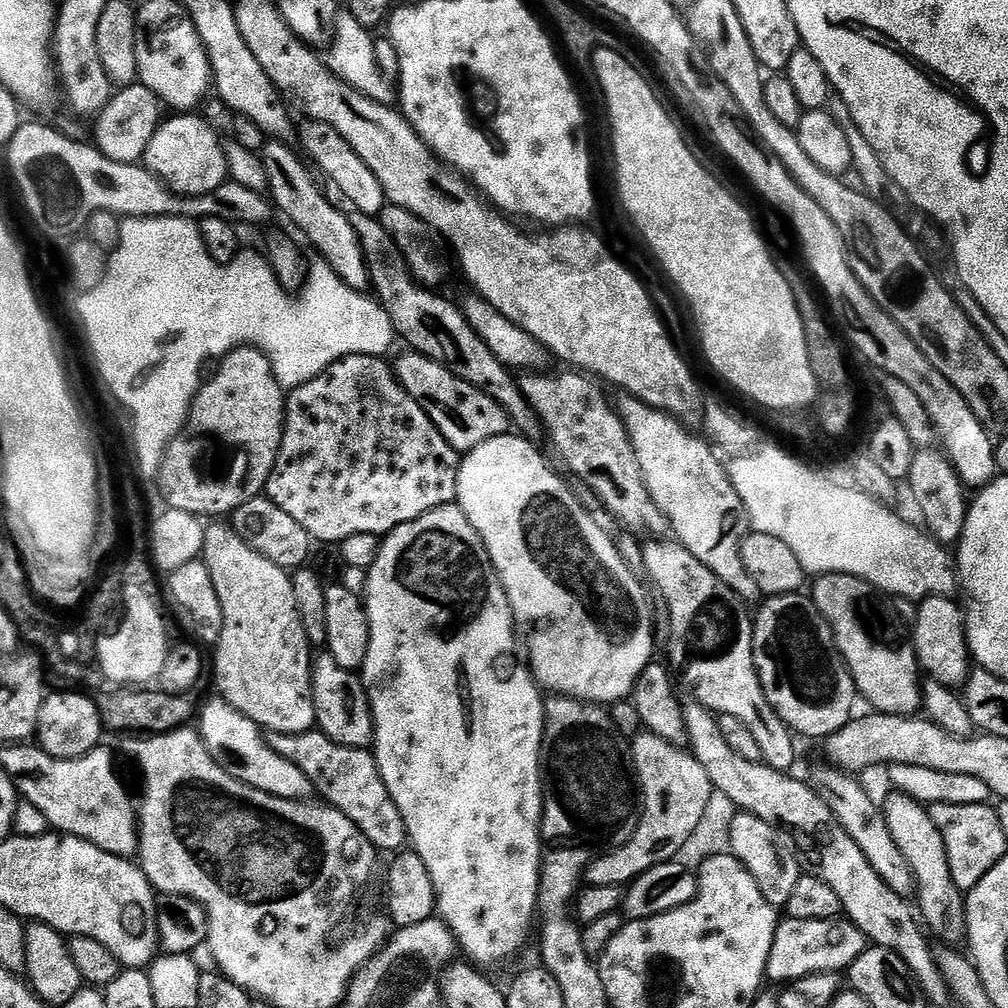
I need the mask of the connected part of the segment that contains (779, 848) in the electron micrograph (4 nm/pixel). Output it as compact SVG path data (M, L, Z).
M737 811L734 826L730 826L730 852L746 870L750 870L750 878L758 882L758 890L762 890L766 902L778 910L788 905L790 893L802 875L802 857L789 832L770 826L770 822L762 822L762 818L754 814Z

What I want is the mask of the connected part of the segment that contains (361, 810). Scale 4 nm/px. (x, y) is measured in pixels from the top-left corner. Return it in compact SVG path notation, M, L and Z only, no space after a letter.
M319 730L302 734L270 732L266 739L274 754L282 754L286 762L298 766L298 770L306 774L320 800L346 814L346 818L350 818L350 822L354 822L354 826L366 834L377 850L392 854L405 847L408 831L404 819L394 798L390 798L390 790L386 790L386 782L382 782L375 755L369 749L342 746Z

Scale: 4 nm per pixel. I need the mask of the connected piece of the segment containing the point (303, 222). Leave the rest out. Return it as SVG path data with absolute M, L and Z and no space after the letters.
M268 142L264 145L262 159L271 203L275 207L277 204L292 219L293 226L298 231L304 232L305 238L320 251L320 256L324 259L321 261L332 268L334 274L338 274L338 278L346 282L346 286L350 286L356 292L367 293L370 288L368 266L364 261L363 248L354 226L345 213L340 213L320 193L320 188L316 185L317 177L315 175L312 177L308 173L309 165L299 155L296 157L292 150L291 147L279 142Z

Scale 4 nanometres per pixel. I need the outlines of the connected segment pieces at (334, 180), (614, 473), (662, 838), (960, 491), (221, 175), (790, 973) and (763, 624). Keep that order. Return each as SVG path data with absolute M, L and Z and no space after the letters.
M301 119L298 124L298 144L304 147L303 155L313 165L316 163L320 167L319 175L324 175L353 204L352 208L357 213L379 217L380 211L386 206L382 182L378 182L374 170L370 170L370 166L358 158L354 146L350 146L350 142L346 142L346 138L342 138L334 126L326 126L326 122L317 120Z
M568 370L565 376L544 376L546 374L528 374L525 380L519 381L519 386L524 391L525 398L539 416L547 439L552 439L558 455L564 459L564 464L584 484L589 484L596 491L596 496L617 516L636 528L660 528L665 527L664 516L658 510L658 506L650 498L647 486L638 466L636 451L628 441L628 431L620 420L620 413L615 407L591 384L593 381L587 375L577 374Z
M641 734L631 741L630 747L642 789L644 813L630 842L588 865L586 880L591 886L627 886L654 865L675 861L678 850L686 846L686 838L694 834L714 791L706 770L702 770L691 751L651 734Z
M913 451L906 485L908 484L909 490L912 491L912 500L916 503L921 518L924 519L923 527L926 529L927 535L941 545L955 545L960 539L964 529L964 519L968 513L969 501L964 500L966 488L956 477L956 472L951 468L943 451L932 451Z
M176 114L173 117L173 120L165 119L156 129L154 138L150 138L144 151L143 167L153 172L170 191L180 196L205 196L218 190L218 186L225 184L230 176L225 145L216 137L215 130L206 121L199 120L196 114Z
M847 918L835 920L790 920L781 919L776 925L774 946L770 946L767 979L788 986L795 980L819 972L843 973L860 955L866 941L862 930Z
M804 594L790 596L769 596L763 601L760 613L755 613L752 625L752 657L756 663L756 673L760 676L760 685L770 702L770 706L793 733L804 736L827 738L842 730L853 719L852 707L858 701L856 684L844 664L836 645L836 636L830 630L826 618Z

